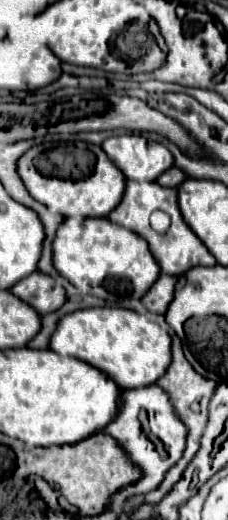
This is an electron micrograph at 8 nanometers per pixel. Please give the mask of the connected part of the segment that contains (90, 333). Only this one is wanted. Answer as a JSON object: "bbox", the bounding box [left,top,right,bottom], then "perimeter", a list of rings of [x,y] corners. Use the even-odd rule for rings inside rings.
{"bbox":[49,307,171,389],"perimeter":[[[91,307],[63,315],[49,339],[49,349],[93,365],[115,381],[119,389],[155,383],[171,361],[171,337],[145,315],[121,307]]]}

